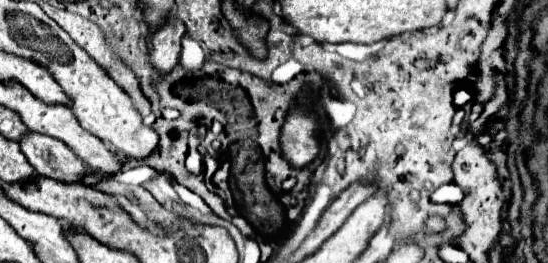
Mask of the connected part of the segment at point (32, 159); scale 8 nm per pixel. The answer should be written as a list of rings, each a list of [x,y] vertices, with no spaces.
[[[29,133],[25,135],[25,139],[19,141],[19,145],[37,175],[41,177],[57,179],[61,183],[79,183],[85,175],[95,173],[55,137]]]

